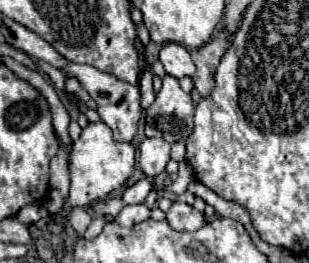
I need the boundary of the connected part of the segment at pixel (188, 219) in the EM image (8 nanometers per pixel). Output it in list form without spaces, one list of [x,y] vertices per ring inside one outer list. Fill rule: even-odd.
[[[174,202],[166,214],[166,220],[174,230],[186,230],[186,232],[204,226],[204,216],[194,206],[188,206],[184,202]]]

